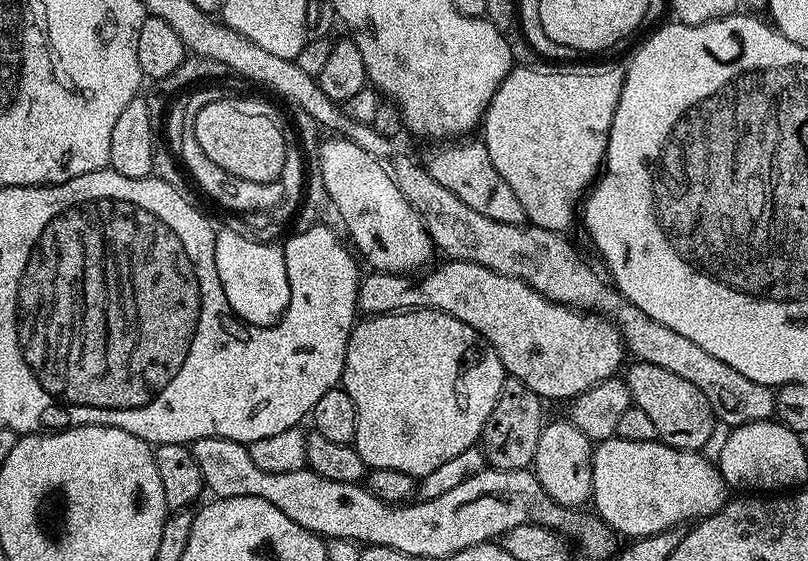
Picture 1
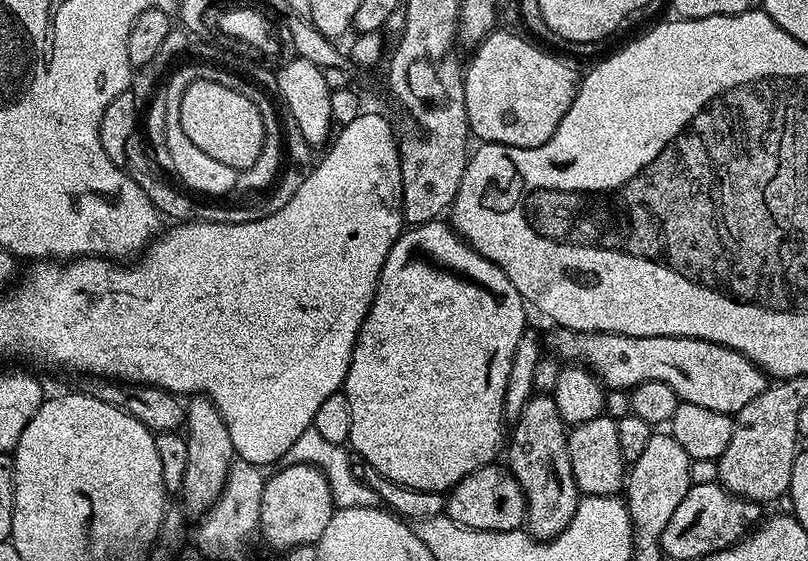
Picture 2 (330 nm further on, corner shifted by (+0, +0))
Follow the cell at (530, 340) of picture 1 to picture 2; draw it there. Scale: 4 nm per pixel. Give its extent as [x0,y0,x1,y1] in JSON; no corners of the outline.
[546,328,770,414]

